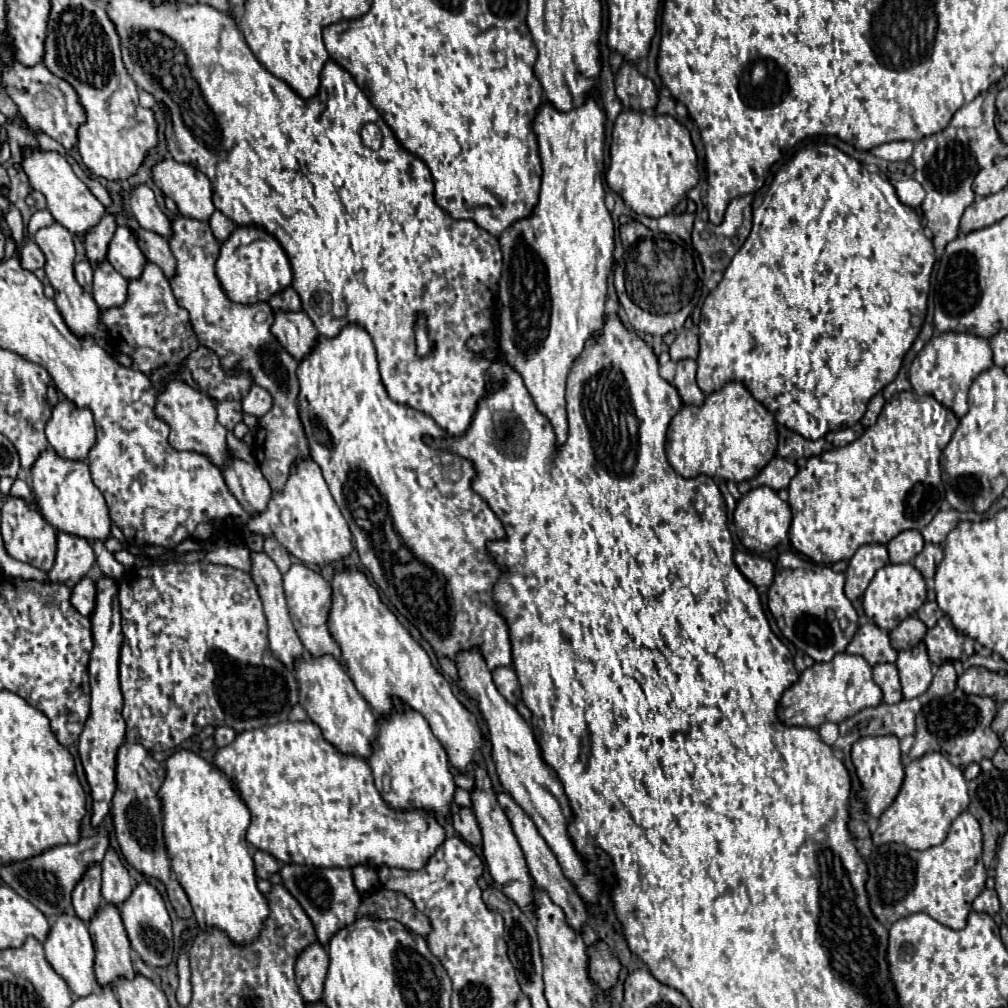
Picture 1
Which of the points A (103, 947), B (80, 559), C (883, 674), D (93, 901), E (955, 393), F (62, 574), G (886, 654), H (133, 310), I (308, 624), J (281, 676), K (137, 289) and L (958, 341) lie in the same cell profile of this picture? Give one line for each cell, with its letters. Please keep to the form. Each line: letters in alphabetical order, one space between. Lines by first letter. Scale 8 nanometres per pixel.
A
B F
C
D
E L
G
H K
I
J

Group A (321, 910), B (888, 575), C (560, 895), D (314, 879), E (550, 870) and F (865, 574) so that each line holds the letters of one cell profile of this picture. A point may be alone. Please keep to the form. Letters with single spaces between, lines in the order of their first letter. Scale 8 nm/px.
A D
B
C E
F

